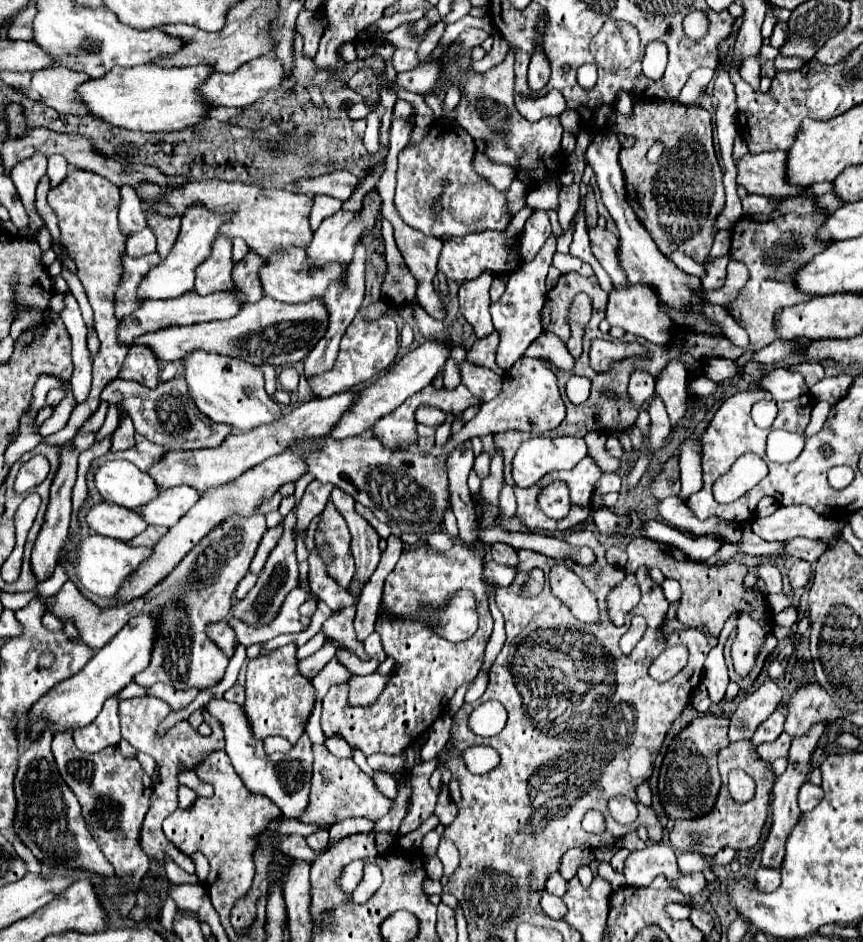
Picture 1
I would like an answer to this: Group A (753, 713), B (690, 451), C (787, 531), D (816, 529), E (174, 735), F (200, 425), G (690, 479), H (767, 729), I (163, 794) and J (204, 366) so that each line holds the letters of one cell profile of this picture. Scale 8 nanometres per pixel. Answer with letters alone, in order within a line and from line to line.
A
B G
C D
E I
F
H
J

